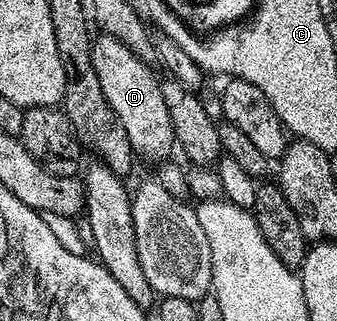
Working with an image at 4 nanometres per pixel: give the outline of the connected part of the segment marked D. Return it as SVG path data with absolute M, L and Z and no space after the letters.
M105 33L99 34L93 40L94 48L92 49L92 65L96 65L96 77L100 77L100 89L104 89L104 97L108 97L108 105L112 105L112 113L116 113L116 117L120 117L120 125L124 125L124 133L128 133L128 141L132 145L132 149L142 158L142 155L146 159L156 159L155 161L169 160L172 153L170 150L175 150L176 140L174 137L174 126L172 125L172 117L168 113L168 105L164 105L164 93L162 92L162 83L160 79L157 79L153 75L151 64L146 63L140 57L136 57L136 53L132 49L128 49L128 45L124 45L114 35L108 35Z

